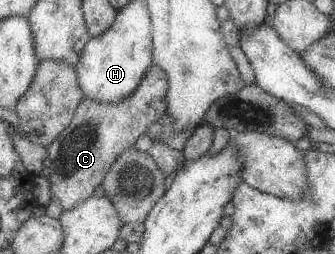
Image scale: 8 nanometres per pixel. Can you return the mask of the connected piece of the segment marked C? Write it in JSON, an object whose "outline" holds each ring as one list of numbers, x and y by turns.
{"outline":[[152,64,131,94,115,102,100,103,85,96,81,99,71,122,46,146,51,161,48,166,50,174,47,176,50,194,59,200,62,210,77,206,90,197,91,192,102,184,113,161,123,151,133,147,135,140,146,132,147,127,166,112,166,90,166,75]]}

